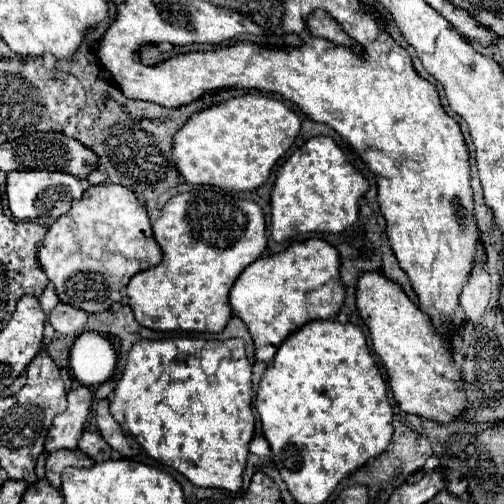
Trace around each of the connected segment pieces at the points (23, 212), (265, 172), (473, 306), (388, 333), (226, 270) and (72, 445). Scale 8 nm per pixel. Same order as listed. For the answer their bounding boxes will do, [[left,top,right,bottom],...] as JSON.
[[7,170,85,220],[173,94,301,192],[459,264,491,326],[357,272,465,422],[125,188,267,334],[45,384,93,452]]

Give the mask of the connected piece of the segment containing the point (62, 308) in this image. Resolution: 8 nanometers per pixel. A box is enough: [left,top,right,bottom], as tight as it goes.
[49,302,87,334]

